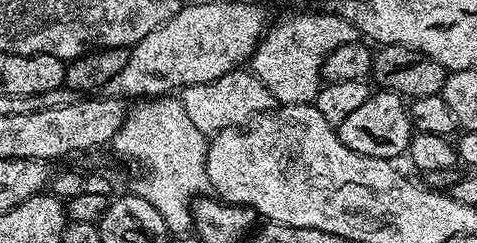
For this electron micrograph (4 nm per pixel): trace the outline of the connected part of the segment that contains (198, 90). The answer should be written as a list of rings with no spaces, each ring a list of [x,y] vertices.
[[[246,68],[230,70],[210,83],[186,86],[180,90],[180,100],[184,104],[184,112],[188,112],[188,120],[192,120],[192,124],[207,136],[219,134],[221,130],[245,127],[275,105],[270,89]]]

